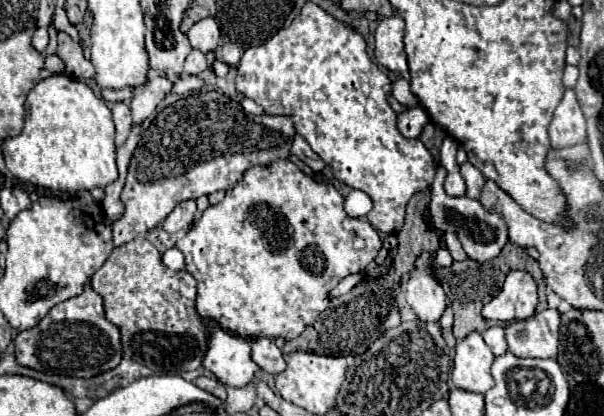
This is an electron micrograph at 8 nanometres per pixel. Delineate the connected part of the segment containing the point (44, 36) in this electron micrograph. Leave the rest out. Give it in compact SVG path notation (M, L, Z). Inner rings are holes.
M38 28L38 30L32 34L32 46L34 46L38 52L44 52L46 44L48 44L48 32L46 32L46 28Z

